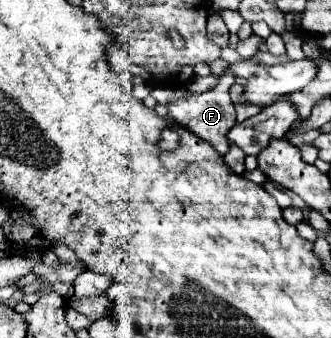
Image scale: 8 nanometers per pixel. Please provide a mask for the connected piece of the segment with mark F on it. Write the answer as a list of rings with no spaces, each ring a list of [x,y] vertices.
[[[226,71],[224,77],[218,81],[218,85],[212,89],[212,91],[206,91],[206,93],[200,93],[200,95],[194,95],[194,97],[180,97],[176,99],[176,91],[174,89],[162,89],[162,87],[156,87],[152,89],[152,97],[162,103],[162,105],[168,105],[170,107],[170,113],[168,117],[176,119],[178,123],[182,123],[184,127],[190,127],[192,133],[196,133],[198,137],[202,137],[204,141],[208,141],[220,155],[226,155],[228,153],[228,139],[226,139],[226,133],[234,127],[234,121],[236,121],[236,109],[234,109],[234,103],[230,101],[230,87],[234,85],[236,81],[236,75]]]

